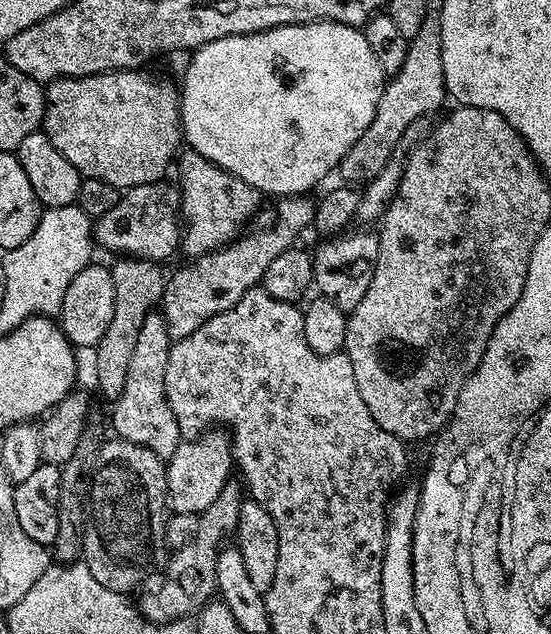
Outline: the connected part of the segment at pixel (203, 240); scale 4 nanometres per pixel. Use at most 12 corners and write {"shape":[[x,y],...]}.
{"shape":[[192,152],[176,170],[190,259],[232,242],[263,195]]}

